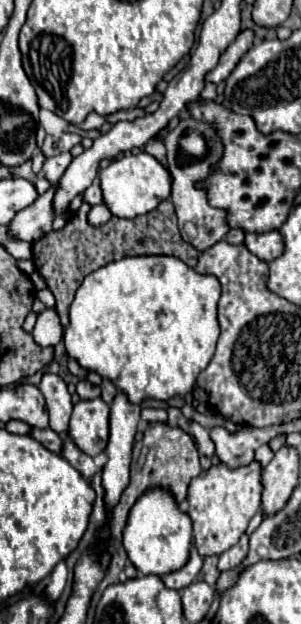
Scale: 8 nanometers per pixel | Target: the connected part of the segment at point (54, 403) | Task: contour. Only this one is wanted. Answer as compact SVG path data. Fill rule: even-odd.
M46 372L42 376L42 382L38 388L46 400L50 428L58 434L68 432L68 422L70 422L70 414L72 414L72 400L70 400L70 392L66 388L66 382L60 376Z

